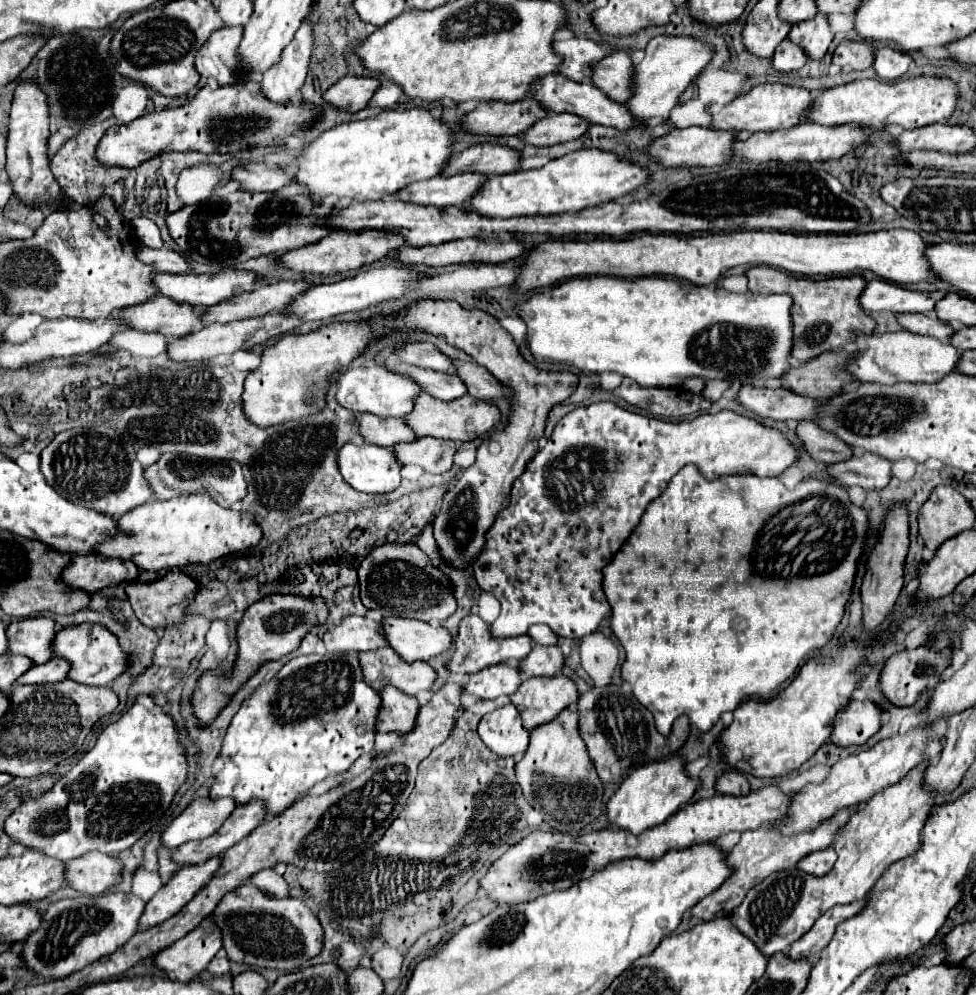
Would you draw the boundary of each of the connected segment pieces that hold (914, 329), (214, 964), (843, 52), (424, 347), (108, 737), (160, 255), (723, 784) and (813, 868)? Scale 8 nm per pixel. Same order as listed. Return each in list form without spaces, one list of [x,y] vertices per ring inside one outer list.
[[[897,315],[899,325],[915,335],[937,337],[939,341],[949,341],[953,335],[953,327],[933,315]]]
[[[227,957],[211,959],[211,963],[207,965],[207,971],[211,975],[225,975],[225,973],[229,973],[229,959]]]
[[[845,41],[837,45],[833,53],[833,63],[845,69],[853,71],[863,71],[873,65],[875,59],[875,49],[871,43],[865,41]]]
[[[407,343],[399,349],[393,349],[393,353],[409,365],[443,371],[443,373],[449,373],[449,371],[453,373],[451,359],[447,355],[443,355],[433,343]]]
[[[139,695],[119,721],[107,725],[97,737],[95,747],[81,757],[81,761],[65,773],[47,793],[23,801],[7,819],[5,833],[31,849],[37,849],[53,859],[71,861],[89,851],[117,855],[139,841],[159,817],[165,813],[177,789],[185,783],[187,759],[177,741],[177,729],[171,715],[151,701],[149,695]]]
[[[164,242],[160,249],[151,249],[151,247],[139,249],[137,257],[141,257],[141,261],[149,261],[149,265],[157,269],[157,273],[175,273],[175,275],[191,273],[191,265],[185,261],[185,257],[173,251],[167,242]]]
[[[725,771],[715,783],[715,791],[719,795],[745,795],[751,789],[749,789],[749,781],[745,779],[745,775],[737,771]]]
[[[829,847],[829,849],[825,849],[825,851],[811,853],[809,857],[803,857],[797,867],[799,867],[801,871],[805,871],[805,873],[815,875],[815,877],[823,877],[825,873],[829,873],[829,871],[833,869],[835,861],[837,861],[837,853],[835,853],[833,847]]]

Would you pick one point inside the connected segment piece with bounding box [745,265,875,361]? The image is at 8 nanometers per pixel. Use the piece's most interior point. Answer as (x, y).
(824, 312)

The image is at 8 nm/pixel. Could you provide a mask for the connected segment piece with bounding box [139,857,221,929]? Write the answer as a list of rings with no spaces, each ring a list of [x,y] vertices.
[[[213,857],[213,861],[205,861],[205,865],[193,865],[193,869],[179,869],[173,879],[147,901],[145,911],[139,919],[139,929],[155,927],[181,911],[181,907],[195,897],[205,881],[213,877],[217,861],[221,861],[221,857]]]

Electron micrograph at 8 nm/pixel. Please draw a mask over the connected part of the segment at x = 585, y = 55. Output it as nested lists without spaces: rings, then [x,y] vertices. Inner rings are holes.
[[[561,27],[554,35],[557,53],[561,53],[563,63],[559,73],[571,81],[589,81],[593,75],[593,65],[599,63],[603,57],[613,53],[615,49],[609,43],[597,43],[585,37],[574,37],[574,32],[569,28]],[[572,38],[573,39],[570,39]]]

